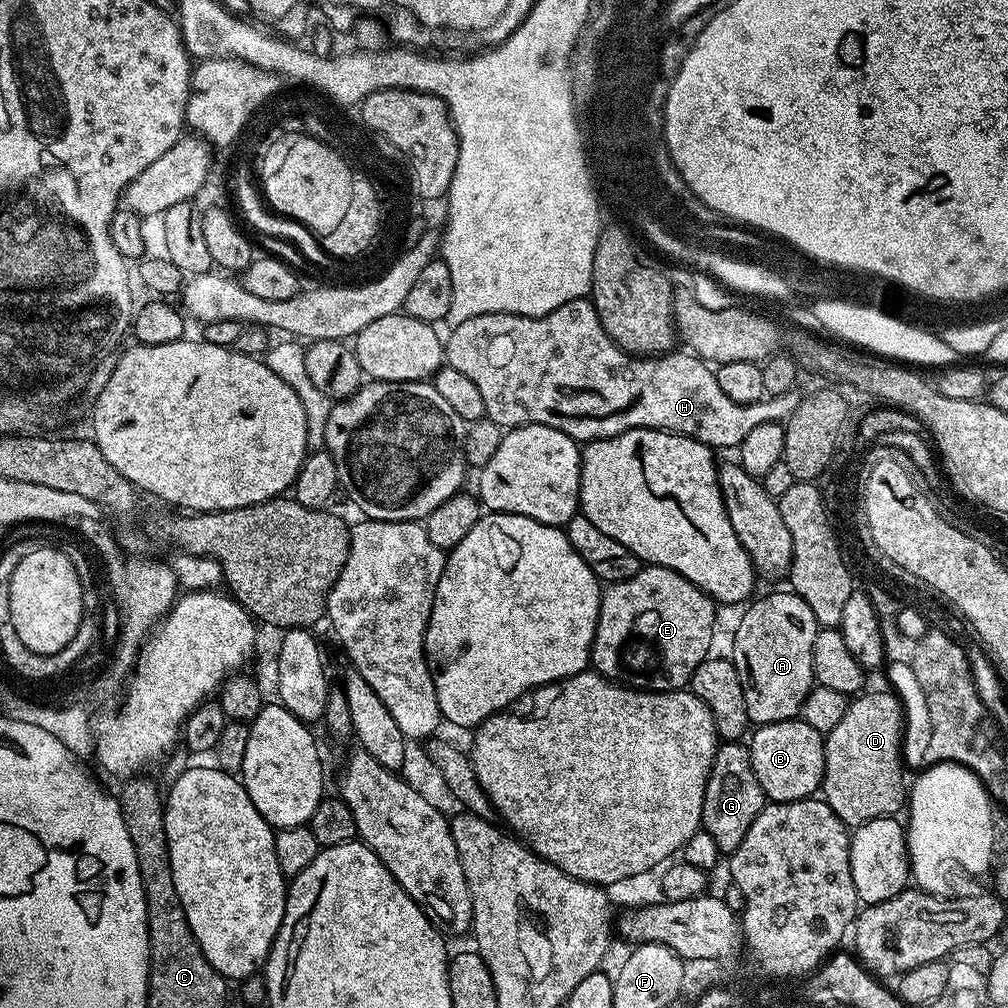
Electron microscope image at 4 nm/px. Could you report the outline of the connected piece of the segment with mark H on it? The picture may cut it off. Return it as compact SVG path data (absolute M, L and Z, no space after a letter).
M588 298L566 302L566 306L558 306L558 310L554 310L545 316L519 316L509 312L482 314L455 325L451 331L452 333L446 336L447 367L454 370L462 370L462 374L466 374L466 378L471 378L474 381L474 386L478 386L479 392L482 393L482 402L486 402L485 417L493 420L495 424L500 425L505 430L521 428L524 424L541 424L542 426L550 426L554 430L562 430L562 434L566 434L571 440L587 442L589 440L605 440L635 428L658 428L665 432L679 432L681 436L693 436L695 440L707 444L713 450L719 450L719 448L732 448L732 450L736 450L739 449L742 438L746 438L746 434L750 434L750 430L755 430L756 427L762 426L766 422L787 421L789 414L798 407L802 399L801 393L793 390L786 394L778 394L777 396L768 396L763 400L755 400L753 404L739 404L734 402L734 398L730 398L722 391L722 386L718 386L718 378L715 371L691 351L683 350L684 352L679 352L679 350L673 350L665 352L663 356L631 356L628 352L623 352L608 337L602 322L598 318L596 307L593 306L591 299Z

